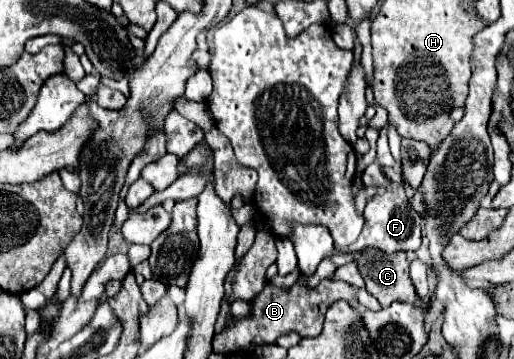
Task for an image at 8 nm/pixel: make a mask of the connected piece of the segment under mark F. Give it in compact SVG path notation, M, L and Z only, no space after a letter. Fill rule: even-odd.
M405 187L387 189L371 197L365 205L365 225L359 239L350 246L340 248L339 252L354 253L363 247L377 247L385 253L417 251L421 245L421 215L411 207L411 203L405 197Z

